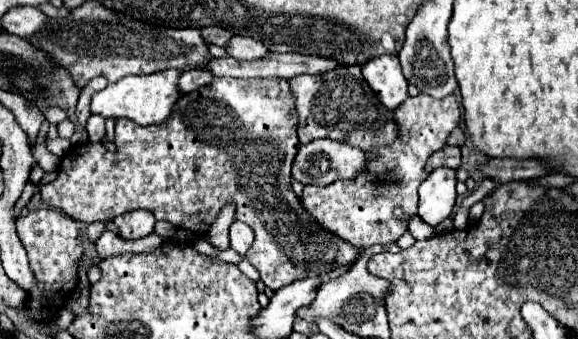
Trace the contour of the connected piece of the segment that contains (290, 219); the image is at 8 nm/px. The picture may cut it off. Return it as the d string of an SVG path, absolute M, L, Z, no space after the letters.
M215 76L209 86L203 86L201 90L183 94L179 98L179 102L173 106L171 118L167 118L165 122L161 122L157 126L137 126L135 122L129 122L127 118L115 120L115 146L117 146L115 153L109 152L103 144L91 144L91 142L81 144L81 146L73 146L63 156L55 182L49 182L49 184L41 186L41 198L47 204L51 204L55 208L61 208L65 214L69 214L71 218L75 218L79 222L85 222L85 224L91 224L91 222L109 222L109 220L113 220L119 214L125 214L125 212L143 208L143 210L153 212L157 220L167 220L173 226L191 230L195 234L205 234L209 230L209 226L213 224L213 220L217 218L217 212L221 210L221 206L231 200L231 202L237 204L237 220L249 224L253 228L253 232L255 232L255 242L253 242L253 246L246 253L245 258L255 266L255 270L261 274L263 284L267 288L271 288L273 292L279 290L279 288L283 288L283 286L287 286L287 284L291 284L293 280L309 278L309 276L321 276L321 274L325 274L329 270L335 270L341 264L347 264L347 262L357 260L361 256L361 252L363 252L359 248L355 250L349 242L343 242L341 238L337 238L335 234L323 230L321 226L315 226L315 220L301 208L299 198L291 190L291 162L293 162L293 158L295 158L295 154L299 150L299 140L297 140L297 112L293 110L293 98L291 98L289 82L287 80L281 80L281 78L241 80L241 78L217 78Z

